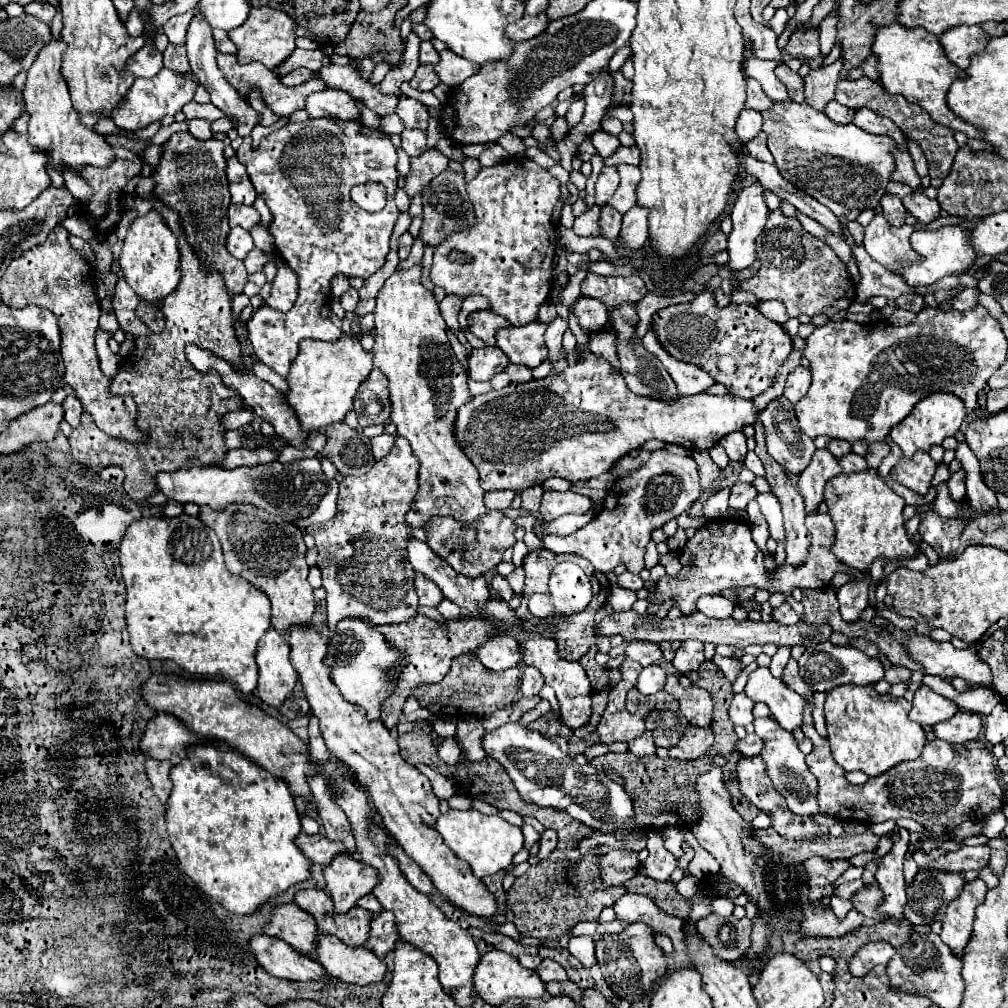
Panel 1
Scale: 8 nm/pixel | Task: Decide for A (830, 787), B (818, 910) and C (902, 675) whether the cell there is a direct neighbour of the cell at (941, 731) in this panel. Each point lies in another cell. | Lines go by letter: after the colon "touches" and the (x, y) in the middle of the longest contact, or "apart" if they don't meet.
A: touches (954, 743)
B: apart
C: apart

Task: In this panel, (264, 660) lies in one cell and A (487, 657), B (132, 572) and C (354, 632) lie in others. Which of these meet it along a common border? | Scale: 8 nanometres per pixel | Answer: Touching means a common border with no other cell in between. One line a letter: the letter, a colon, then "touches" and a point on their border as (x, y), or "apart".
A: apart
B: touches (256, 661)
C: apart

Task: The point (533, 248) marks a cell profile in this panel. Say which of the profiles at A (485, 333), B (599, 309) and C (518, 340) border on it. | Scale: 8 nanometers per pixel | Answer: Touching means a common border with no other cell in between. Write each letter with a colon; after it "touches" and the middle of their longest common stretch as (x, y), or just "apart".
A: touches (500, 316)
B: apart
C: touches (523, 325)

